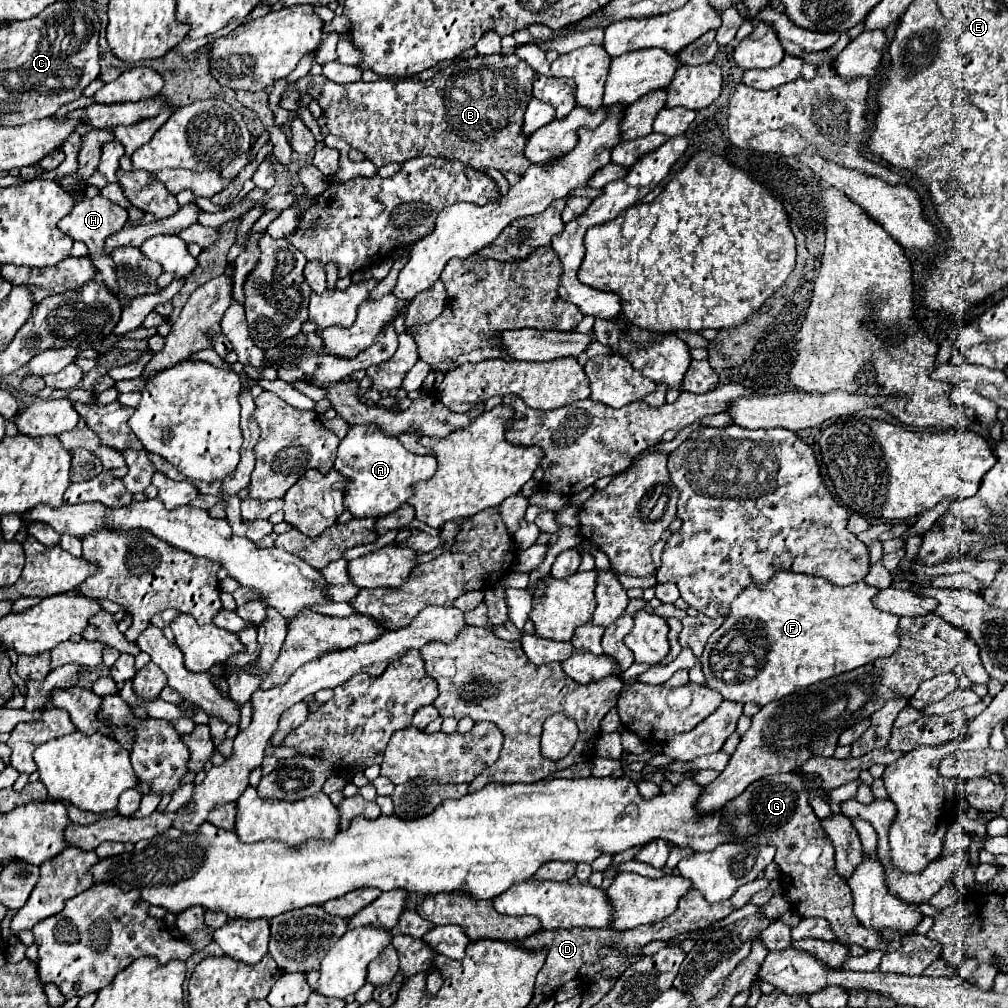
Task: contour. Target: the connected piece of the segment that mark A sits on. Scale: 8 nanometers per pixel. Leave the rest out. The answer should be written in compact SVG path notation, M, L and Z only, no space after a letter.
M362 424L352 426L346 438L340 442L334 468L350 480L348 484L344 484L344 506L352 512L352 516L380 518L384 514L392 514L392 510L398 510L402 504L406 504L408 498L412 498L414 486L420 480L428 480L434 476L436 458L412 454L396 438L386 436L372 424Z

